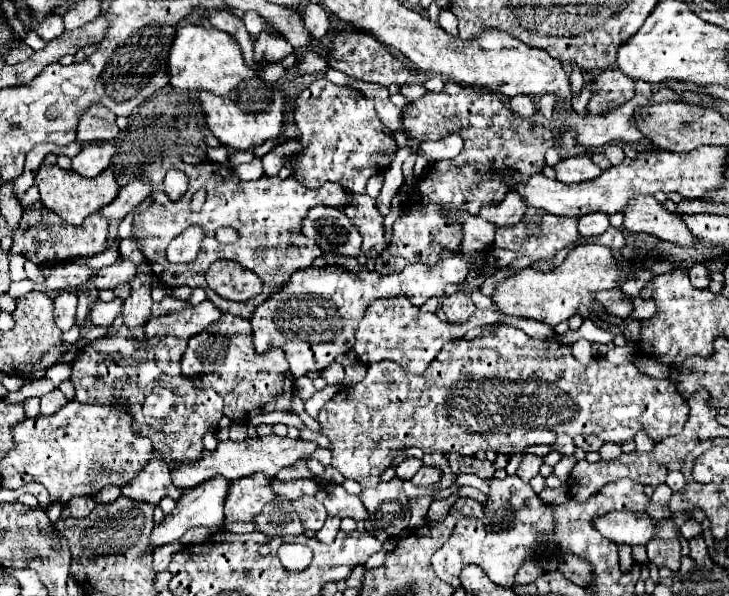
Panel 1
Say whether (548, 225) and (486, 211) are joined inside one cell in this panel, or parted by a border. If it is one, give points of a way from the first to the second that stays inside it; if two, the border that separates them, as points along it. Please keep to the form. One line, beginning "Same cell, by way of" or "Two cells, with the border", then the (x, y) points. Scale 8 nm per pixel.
Two cells, with the border (496, 227), (511, 228), (511, 226), (515, 226), (515, 224), (518, 224), (519, 220), (521, 220), (521, 218), (523, 217)

